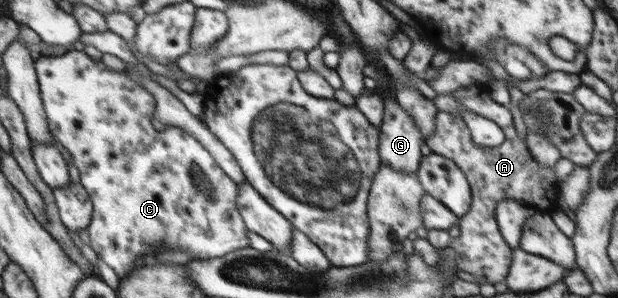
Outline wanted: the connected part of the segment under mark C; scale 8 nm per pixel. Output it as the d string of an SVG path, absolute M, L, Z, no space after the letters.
M74 49L67 51L63 56L46 57L42 55L35 61L35 72L51 134L71 154L73 163L80 172L80 184L87 190L93 202L92 218L87 226L90 237L89 245L95 250L97 256L112 268L120 278L127 278L131 274L131 270L135 270L147 256L155 256L155 254L160 254L165 250L182 250L182 252L192 254L196 259L208 260L224 256L239 248L250 247L248 229L237 205L239 186L216 164L214 157L208 153L208 150L200 145L198 140L189 136L183 128L168 126L164 130L156 130L153 127L152 119L156 99L151 92L130 80L124 74L125 72L118 73L104 68L101 60L94 61L85 52L78 52Z

